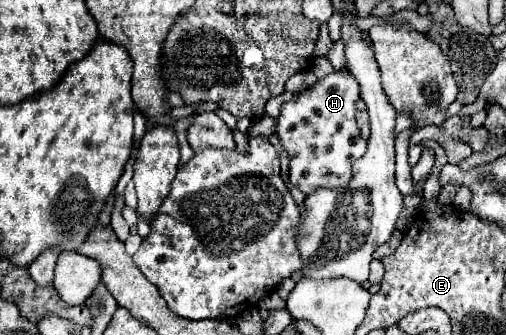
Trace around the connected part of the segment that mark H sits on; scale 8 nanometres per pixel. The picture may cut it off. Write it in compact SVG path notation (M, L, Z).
M344 67L302 89L296 99L282 105L276 135L290 159L290 183L304 195L322 187L348 185L352 179L354 161L366 153L366 139L362 139L356 123L358 101L360 85Z

